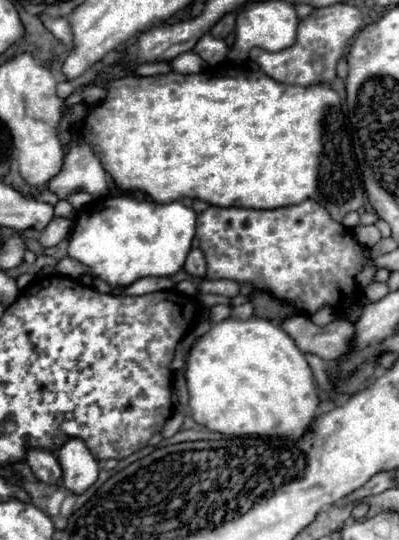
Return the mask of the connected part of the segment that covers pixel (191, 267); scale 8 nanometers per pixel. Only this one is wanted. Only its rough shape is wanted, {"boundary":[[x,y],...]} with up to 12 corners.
{"boundary":[[193,248],[185,260],[185,272],[203,278],[207,272],[205,256]]}

